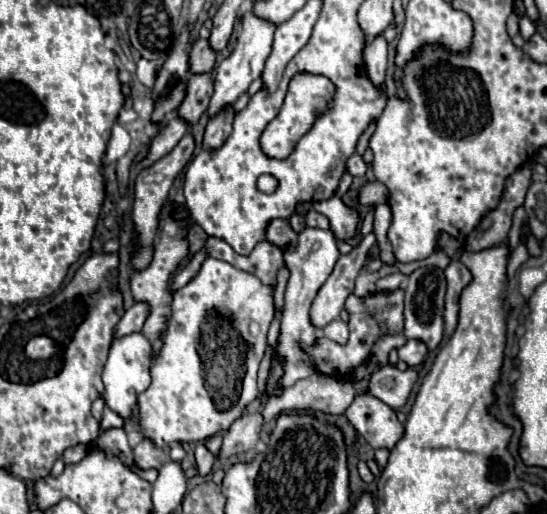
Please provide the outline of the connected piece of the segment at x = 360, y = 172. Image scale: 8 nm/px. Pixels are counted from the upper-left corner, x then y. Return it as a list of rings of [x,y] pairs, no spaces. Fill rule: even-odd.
[[[354,152],[350,158],[348,158],[348,172],[352,174],[352,176],[364,176],[366,174],[366,164],[364,164],[364,160],[362,160],[362,156],[358,154],[358,152]]]

